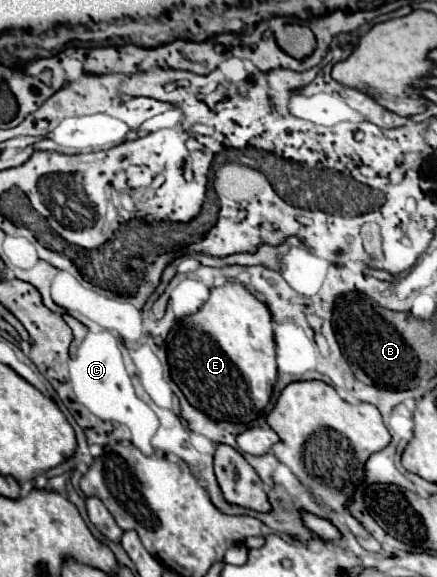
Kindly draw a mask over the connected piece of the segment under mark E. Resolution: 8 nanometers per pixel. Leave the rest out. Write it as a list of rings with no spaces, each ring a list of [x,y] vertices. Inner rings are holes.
[[[227,282],[221,288],[213,288],[203,308],[183,320],[179,320],[167,336],[167,362],[171,378],[185,394],[187,402],[213,418],[215,422],[253,424],[271,400],[277,382],[275,342],[273,342],[273,318],[267,306],[257,300],[247,288],[237,282]]]

